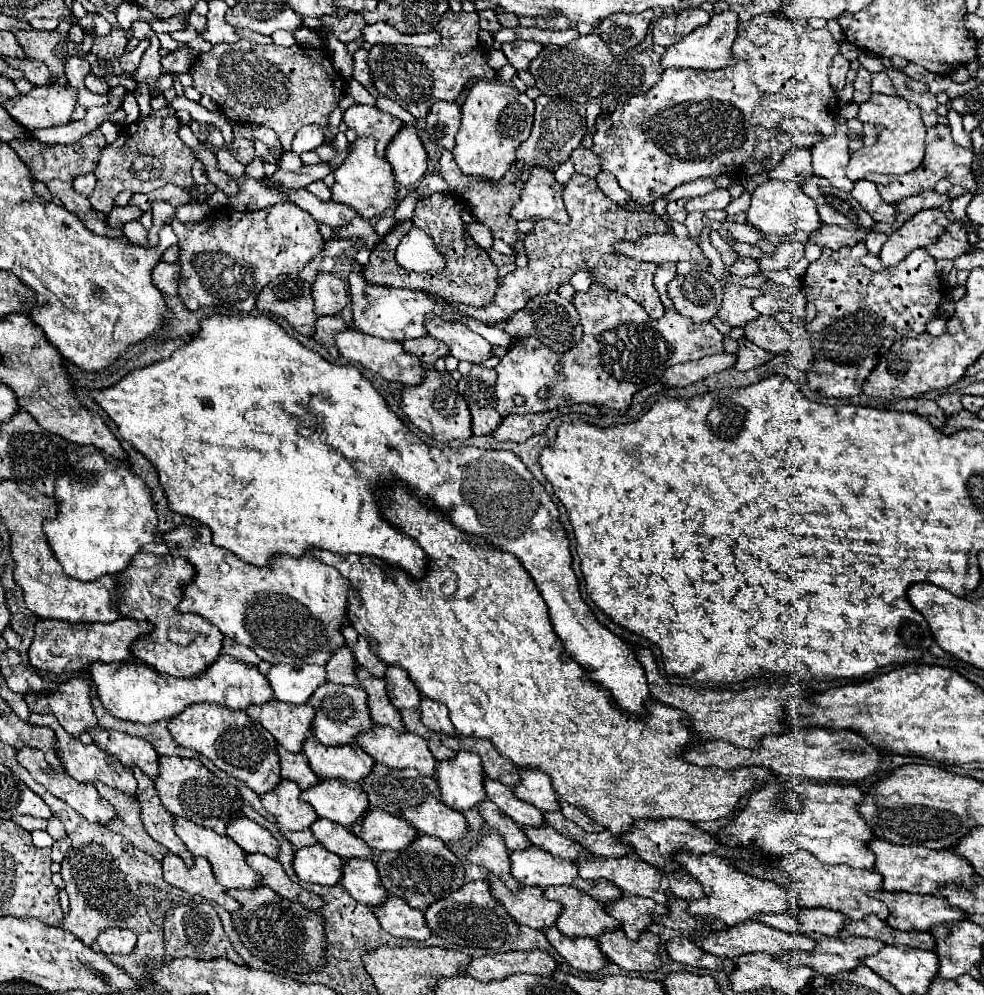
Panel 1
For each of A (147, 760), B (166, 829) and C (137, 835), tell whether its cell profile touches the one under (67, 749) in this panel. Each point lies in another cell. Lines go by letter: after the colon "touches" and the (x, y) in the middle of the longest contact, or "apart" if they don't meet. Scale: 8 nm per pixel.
A: touches (111, 756)
B: touches (136, 782)
C: touches (115, 788)

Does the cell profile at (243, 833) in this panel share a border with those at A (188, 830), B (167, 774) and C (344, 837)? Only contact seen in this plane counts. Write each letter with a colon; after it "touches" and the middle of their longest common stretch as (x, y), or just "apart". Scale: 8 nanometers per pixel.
A: touches (237, 844)
B: touches (230, 822)
C: apart

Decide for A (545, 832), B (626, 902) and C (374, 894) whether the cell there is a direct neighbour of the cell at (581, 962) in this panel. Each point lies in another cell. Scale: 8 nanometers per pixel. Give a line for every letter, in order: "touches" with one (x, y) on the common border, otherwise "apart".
A: apart
B: apart
C: apart

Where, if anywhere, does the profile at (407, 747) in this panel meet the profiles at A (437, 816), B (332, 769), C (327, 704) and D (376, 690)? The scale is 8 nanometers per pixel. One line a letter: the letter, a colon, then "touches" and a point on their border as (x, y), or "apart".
A: touches (406, 768)
B: touches (366, 752)
C: touches (362, 732)
D: touches (391, 728)

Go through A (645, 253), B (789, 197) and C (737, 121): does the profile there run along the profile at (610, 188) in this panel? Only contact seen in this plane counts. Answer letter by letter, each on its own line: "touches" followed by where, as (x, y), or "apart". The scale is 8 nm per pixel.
A: apart
B: apart
C: touches (619, 184)

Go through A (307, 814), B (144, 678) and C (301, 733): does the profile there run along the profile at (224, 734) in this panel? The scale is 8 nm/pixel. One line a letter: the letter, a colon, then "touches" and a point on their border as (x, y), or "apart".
A: touches (271, 790)
B: touches (209, 702)
C: touches (261, 726)

